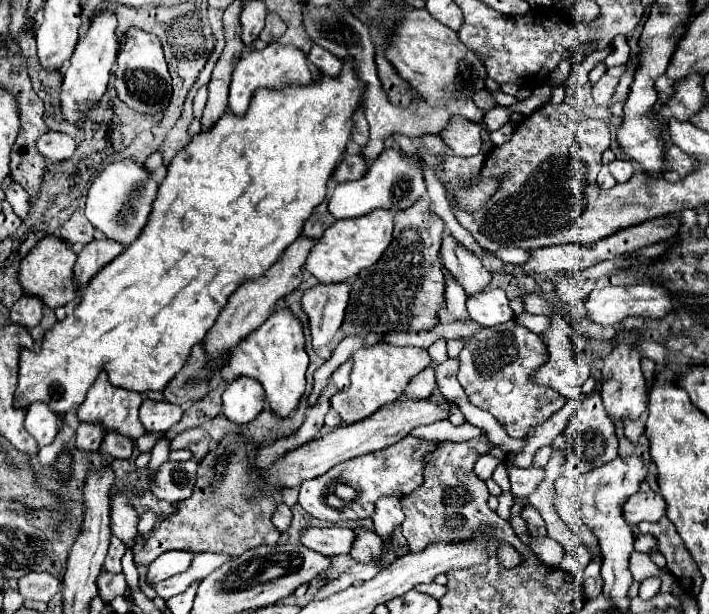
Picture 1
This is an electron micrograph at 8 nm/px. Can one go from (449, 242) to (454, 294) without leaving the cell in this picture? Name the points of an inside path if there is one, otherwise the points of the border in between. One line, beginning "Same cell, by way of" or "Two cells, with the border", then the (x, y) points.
Two cells, with the border (442, 266), (445, 266), (451, 272), (451, 275), (455, 276), (455, 279), (463, 286), (468, 296)

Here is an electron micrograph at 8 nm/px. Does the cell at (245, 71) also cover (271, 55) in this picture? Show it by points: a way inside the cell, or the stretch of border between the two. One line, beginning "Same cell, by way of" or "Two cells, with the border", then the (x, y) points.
Same cell, by way of (264, 64)

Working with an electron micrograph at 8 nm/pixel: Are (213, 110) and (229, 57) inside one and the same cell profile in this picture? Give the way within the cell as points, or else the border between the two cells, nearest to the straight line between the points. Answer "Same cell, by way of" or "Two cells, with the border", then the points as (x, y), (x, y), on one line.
Same cell, by way of (216, 105)

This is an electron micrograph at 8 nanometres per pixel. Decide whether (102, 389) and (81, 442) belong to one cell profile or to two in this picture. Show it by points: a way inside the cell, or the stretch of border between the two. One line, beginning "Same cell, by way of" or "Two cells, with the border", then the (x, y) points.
Two cells, with the border (81, 422), (86, 421), (89, 423), (102, 423), (108, 432)

